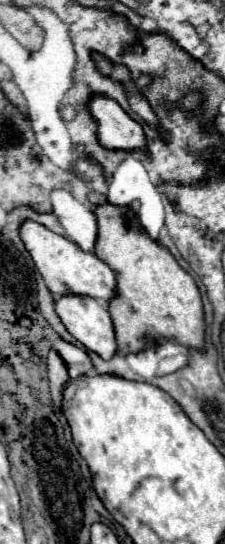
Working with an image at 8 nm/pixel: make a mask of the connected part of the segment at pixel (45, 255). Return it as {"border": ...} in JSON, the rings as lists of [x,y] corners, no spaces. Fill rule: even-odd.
{"border":[[[27,220],[21,226],[21,238],[25,242],[25,248],[29,250],[37,270],[41,272],[47,288],[51,290],[53,298],[61,298],[67,294],[77,294],[77,296],[91,296],[91,298],[101,298],[101,300],[113,300],[117,296],[115,292],[115,272],[99,260],[95,254],[81,250],[77,244],[71,240],[47,230],[45,226]]]}

